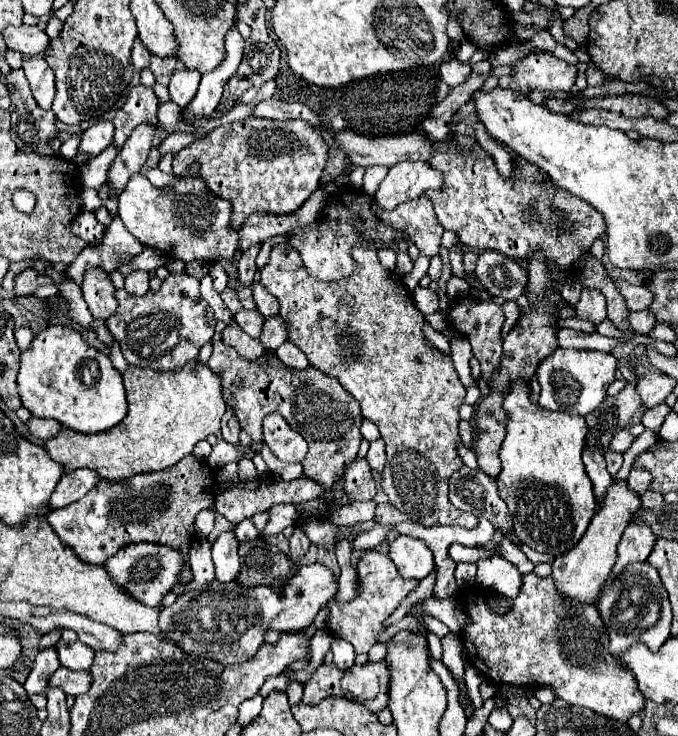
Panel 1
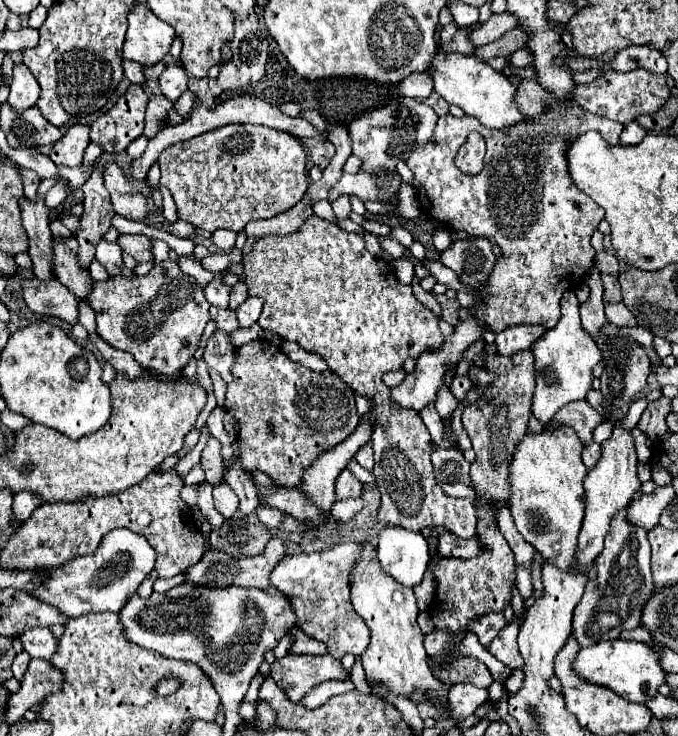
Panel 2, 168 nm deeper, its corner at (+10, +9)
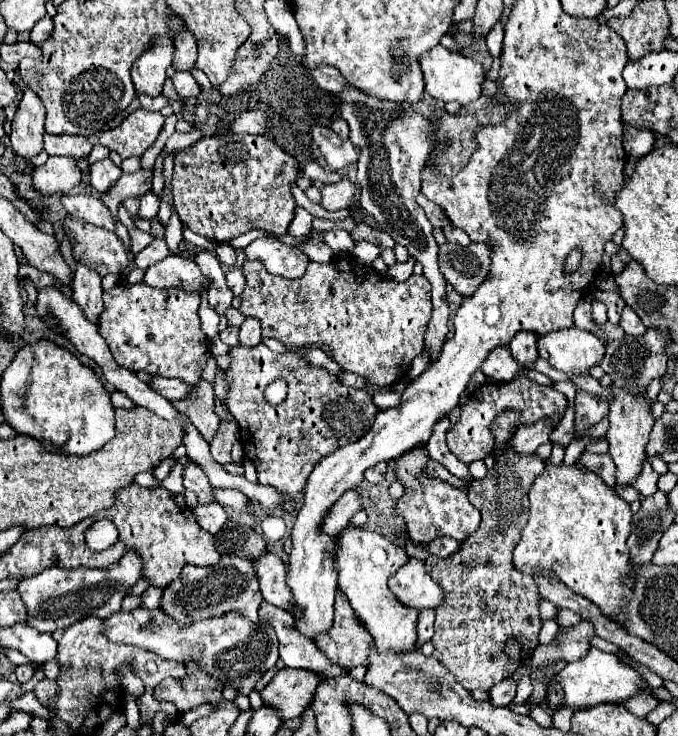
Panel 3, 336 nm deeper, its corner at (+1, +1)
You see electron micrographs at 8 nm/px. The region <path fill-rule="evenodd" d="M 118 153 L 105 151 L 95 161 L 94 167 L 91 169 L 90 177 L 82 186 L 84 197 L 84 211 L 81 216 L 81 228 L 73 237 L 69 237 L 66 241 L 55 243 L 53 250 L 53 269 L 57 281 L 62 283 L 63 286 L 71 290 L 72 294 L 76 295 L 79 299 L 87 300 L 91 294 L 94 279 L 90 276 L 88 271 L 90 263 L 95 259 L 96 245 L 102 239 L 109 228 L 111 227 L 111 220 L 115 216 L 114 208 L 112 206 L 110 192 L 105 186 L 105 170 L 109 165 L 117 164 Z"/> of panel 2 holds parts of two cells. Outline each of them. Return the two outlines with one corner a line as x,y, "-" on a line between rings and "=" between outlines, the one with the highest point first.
105,151
95,161
90,177
82,186
84,211
81,216
81,228
74,235
78,248
78,263
88,269
95,259
96,245
109,228
115,216
110,192
105,186
105,170
109,165
117,164
118,153
=
69,237
66,241
55,243
53,250
53,269
57,281
71,290
79,299
87,300
91,294
94,279
86,268
78,263
79,244
76,238

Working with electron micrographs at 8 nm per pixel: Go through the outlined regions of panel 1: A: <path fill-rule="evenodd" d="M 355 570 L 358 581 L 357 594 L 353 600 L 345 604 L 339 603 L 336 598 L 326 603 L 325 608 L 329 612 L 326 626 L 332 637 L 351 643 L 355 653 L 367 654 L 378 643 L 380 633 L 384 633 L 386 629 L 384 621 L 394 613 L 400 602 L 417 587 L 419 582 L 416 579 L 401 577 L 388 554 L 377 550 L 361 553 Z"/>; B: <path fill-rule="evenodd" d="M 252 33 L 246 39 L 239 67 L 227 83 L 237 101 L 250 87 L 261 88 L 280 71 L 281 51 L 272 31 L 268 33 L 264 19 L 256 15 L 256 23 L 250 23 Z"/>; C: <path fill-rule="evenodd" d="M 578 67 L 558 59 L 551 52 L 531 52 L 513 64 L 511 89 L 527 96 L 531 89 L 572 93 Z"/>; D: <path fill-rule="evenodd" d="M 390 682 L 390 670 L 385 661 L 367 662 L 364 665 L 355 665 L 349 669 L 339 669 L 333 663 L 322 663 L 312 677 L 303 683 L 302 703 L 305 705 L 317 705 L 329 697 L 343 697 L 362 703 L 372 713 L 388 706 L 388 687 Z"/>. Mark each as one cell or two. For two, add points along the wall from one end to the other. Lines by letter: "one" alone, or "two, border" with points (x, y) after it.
A: one
B: one
C: one
D: one

